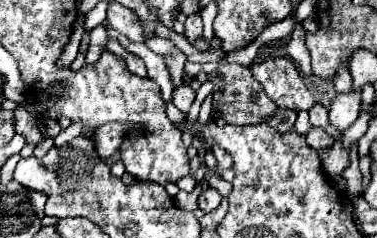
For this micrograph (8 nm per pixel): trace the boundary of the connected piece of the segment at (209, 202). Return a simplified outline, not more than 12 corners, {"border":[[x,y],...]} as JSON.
{"border":[[209,189],[199,195],[199,209],[211,213],[219,203],[221,195],[217,189]]}

